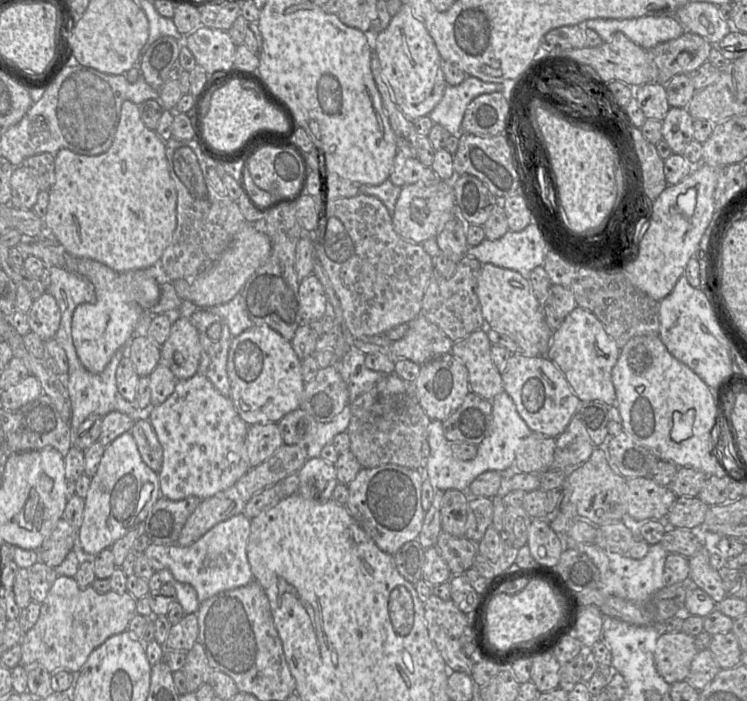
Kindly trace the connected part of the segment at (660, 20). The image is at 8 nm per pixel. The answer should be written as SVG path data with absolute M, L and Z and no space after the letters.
M646 15L628 19L597 18L587 20L582 26L597 32L605 43L611 42L614 33L621 32L645 50L677 39L685 33L684 27L673 15Z

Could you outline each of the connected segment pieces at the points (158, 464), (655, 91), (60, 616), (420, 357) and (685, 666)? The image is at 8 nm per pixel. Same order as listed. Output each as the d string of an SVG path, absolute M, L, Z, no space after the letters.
M146 415L134 422L130 433L137 443L143 461L159 473L163 463L163 449Z
M646 83L634 88L640 109L646 119L663 121L670 109L665 84Z
M58 576L41 604L39 619L23 635L20 643L20 665L41 665L49 673L64 670L77 674L94 649L109 637L127 631L129 622L137 614L136 603L137 600L128 592L116 593L111 590L107 593L100 594L92 586L86 589L79 588L73 577Z
M421 314L408 325L405 336L391 344L389 357L393 361L407 359L424 365L451 353L454 342Z
M682 631L662 632L654 651L656 669L669 684L684 681L697 653L695 637Z

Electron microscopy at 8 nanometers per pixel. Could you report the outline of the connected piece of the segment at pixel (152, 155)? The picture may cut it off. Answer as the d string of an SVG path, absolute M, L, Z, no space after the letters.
M125 101L121 106L120 118L113 143L108 151L97 156L76 154L68 149L61 149L55 154L55 179L48 191L49 203L44 218L44 226L48 227L59 241L60 247L76 258L87 258L98 261L116 272L128 272L148 268L156 268L160 258L170 244L177 225L176 204L177 193L170 177L165 155L165 142L155 131L148 129L141 117L138 105Z

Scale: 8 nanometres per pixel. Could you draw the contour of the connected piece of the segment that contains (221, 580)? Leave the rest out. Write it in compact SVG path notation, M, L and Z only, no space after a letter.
M244 513L220 522L189 546L157 545L151 543L144 551L154 571L168 569L175 580L191 585L197 592L200 603L210 597L254 581L247 556L250 521Z

